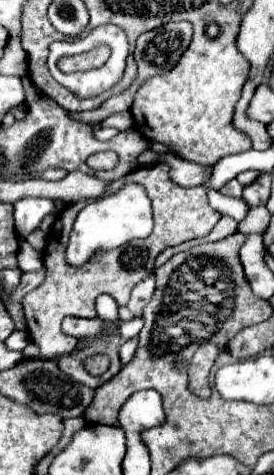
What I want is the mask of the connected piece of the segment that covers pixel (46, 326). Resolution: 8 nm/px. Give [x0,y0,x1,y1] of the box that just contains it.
[23,163,221,359]

